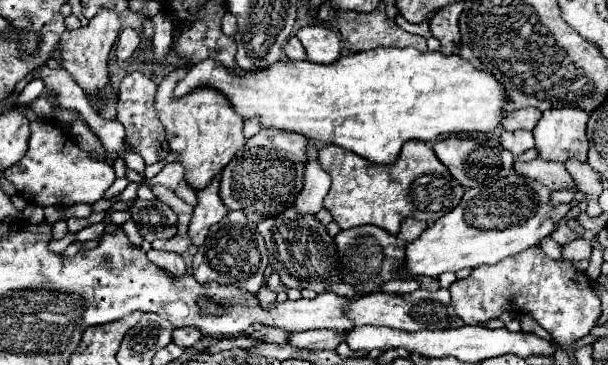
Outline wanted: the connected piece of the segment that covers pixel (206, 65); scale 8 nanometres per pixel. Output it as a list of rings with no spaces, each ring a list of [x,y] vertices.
[[[414,47],[370,49],[344,55],[336,59],[336,63],[328,65],[314,65],[310,61],[278,61],[272,67],[242,73],[226,71],[222,63],[206,59],[194,63],[188,69],[186,77],[178,81],[174,97],[184,97],[198,87],[210,87],[222,93],[244,121],[256,117],[266,129],[300,133],[324,145],[344,147],[380,165],[394,163],[400,153],[400,147],[410,139],[430,141],[444,135],[460,135],[474,131],[488,133],[502,123],[502,107],[510,103],[508,95],[504,95],[504,87],[500,87],[492,73],[478,71],[460,55],[442,55],[438,51],[422,53]]]

